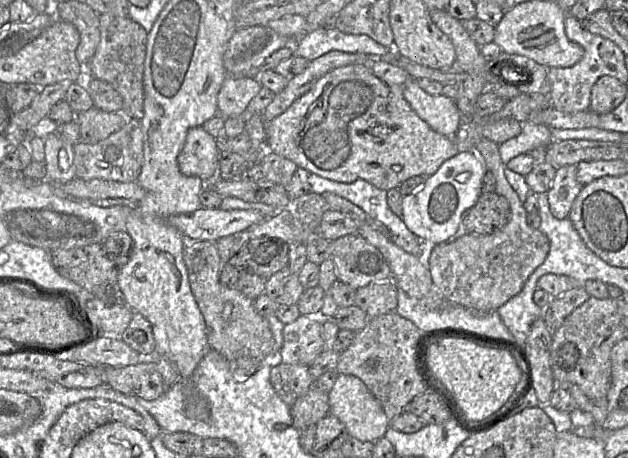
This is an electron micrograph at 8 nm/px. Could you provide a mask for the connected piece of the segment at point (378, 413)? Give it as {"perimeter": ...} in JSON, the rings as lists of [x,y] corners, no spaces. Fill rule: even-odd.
{"perimeter":[[[338,374],[338,377],[328,393],[329,413],[338,418],[348,431],[348,435],[362,442],[376,442],[385,436],[390,422],[375,396],[359,378]]]}

